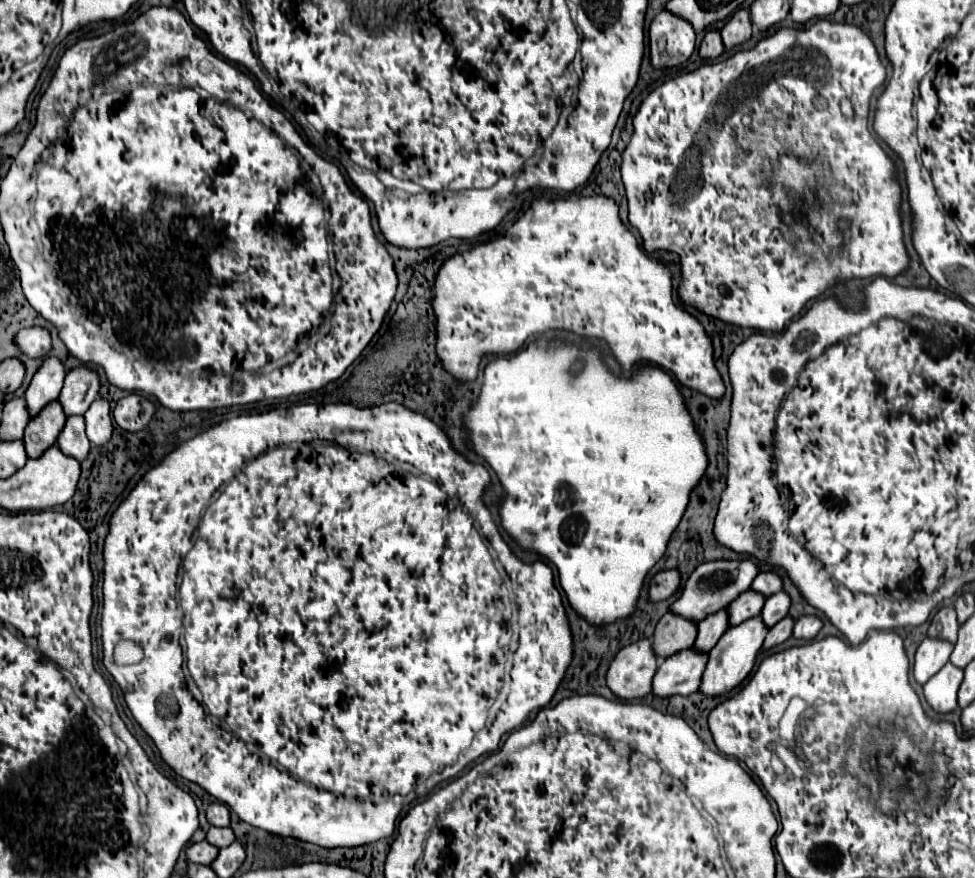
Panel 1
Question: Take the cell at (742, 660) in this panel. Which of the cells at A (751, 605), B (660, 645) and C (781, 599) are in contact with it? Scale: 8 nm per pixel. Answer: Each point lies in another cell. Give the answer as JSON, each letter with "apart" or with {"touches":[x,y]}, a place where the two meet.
{"A":{"touches":[744,621]},"B":"apart","C":{"touches":[763,622]}}

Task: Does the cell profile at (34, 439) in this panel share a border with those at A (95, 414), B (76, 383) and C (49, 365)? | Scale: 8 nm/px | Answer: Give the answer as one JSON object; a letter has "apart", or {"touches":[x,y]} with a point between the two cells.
{"A":"apart","B":{"touches":[62,407]},"C":{"touches":[44,407]}}

